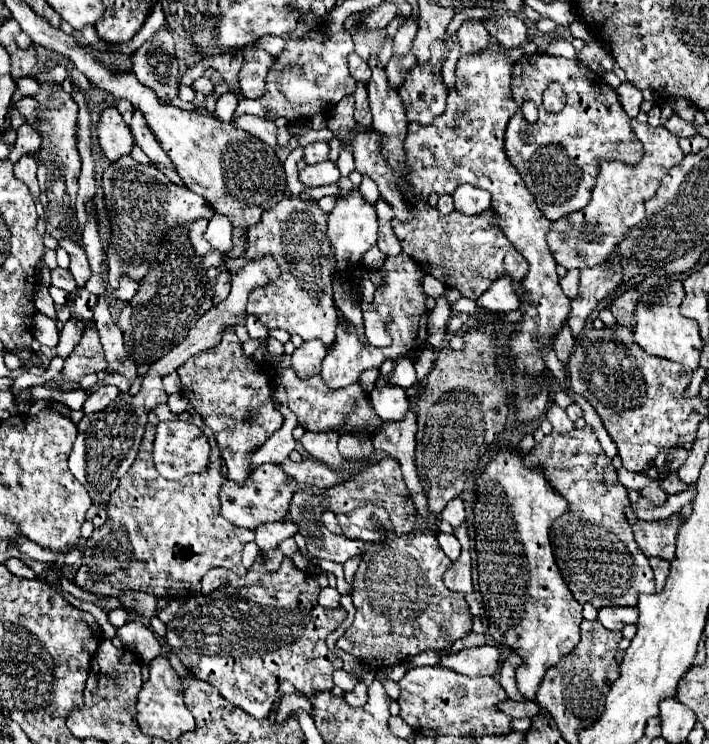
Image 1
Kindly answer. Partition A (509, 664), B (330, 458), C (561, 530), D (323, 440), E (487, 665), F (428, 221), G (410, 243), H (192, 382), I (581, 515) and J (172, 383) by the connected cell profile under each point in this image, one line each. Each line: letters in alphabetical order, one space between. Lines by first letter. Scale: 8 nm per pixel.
A
B D
C I
E
F G
H
J

